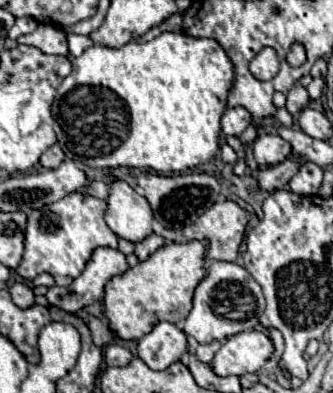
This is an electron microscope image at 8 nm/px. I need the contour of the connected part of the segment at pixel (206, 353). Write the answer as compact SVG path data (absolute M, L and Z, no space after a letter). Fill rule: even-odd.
M211 342L211 344L199 344L197 348L195 348L195 354L197 354L197 358L201 358L203 362L211 362L213 360L213 354L217 352L217 348L219 348L219 344L215 346L215 342Z

